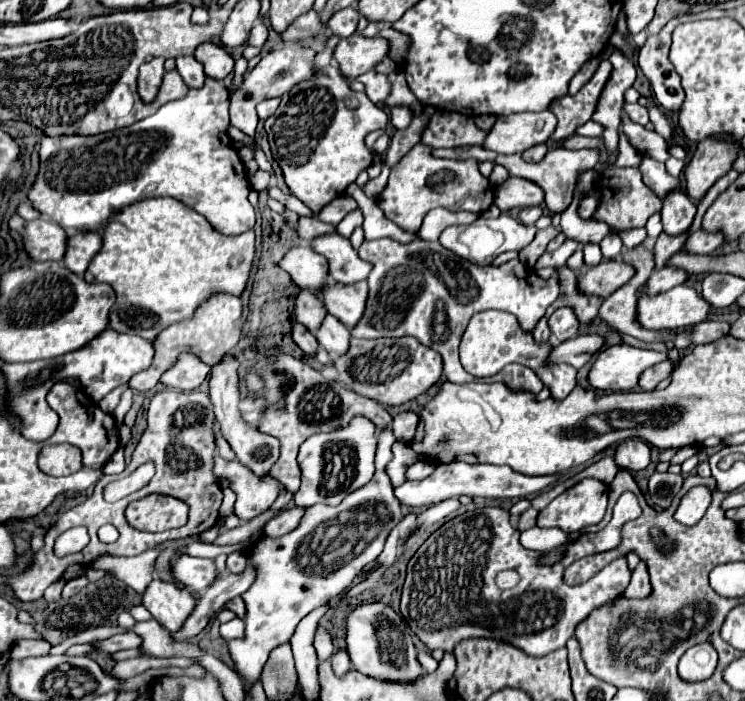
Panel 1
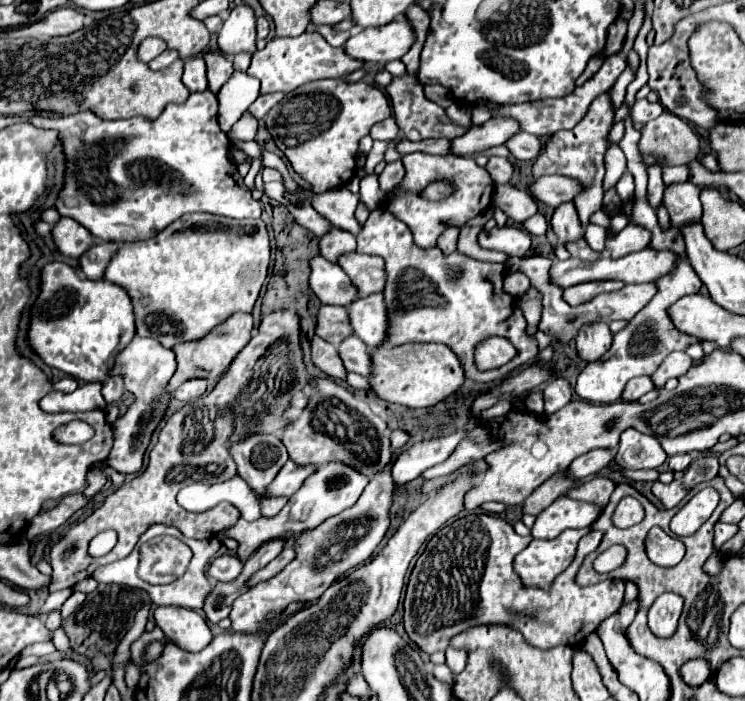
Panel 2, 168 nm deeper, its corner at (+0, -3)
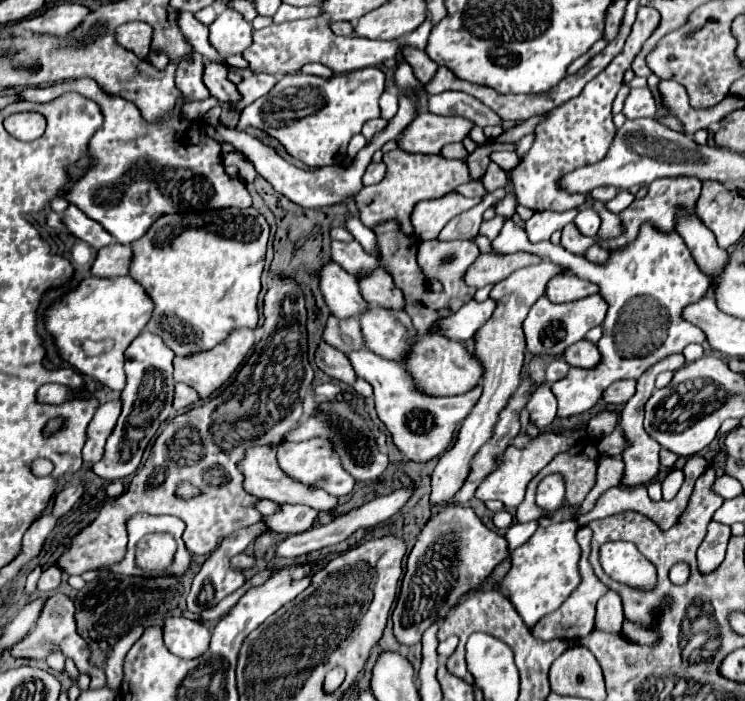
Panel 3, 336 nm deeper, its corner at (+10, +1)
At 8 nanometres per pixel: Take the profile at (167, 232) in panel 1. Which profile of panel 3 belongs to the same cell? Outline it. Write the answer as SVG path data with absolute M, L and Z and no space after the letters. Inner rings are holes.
M255 208L215 210L193 222L173 214L161 216L151 232L133 244L133 264L129 268L131 278L139 282L155 302L155 312L147 330L161 336L177 356L193 356L197 352L211 350L237 328L253 330L259 324L257 296L261 292L267 238L269 224Z

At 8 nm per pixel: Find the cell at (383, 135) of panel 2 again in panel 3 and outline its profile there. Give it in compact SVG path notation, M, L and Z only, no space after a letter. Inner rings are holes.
M385 90L381 94L379 106L381 106L381 118L385 118L385 120L393 118L397 114L397 94L393 90Z

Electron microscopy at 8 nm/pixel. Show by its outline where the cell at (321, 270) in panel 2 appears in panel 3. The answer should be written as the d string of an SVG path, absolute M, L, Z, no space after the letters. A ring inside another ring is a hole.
M335 262L323 266L319 286L329 310L337 318L359 318L369 308L369 302L361 296L359 280Z

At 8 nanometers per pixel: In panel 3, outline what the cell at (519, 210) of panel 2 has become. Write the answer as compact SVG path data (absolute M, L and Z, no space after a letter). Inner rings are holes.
M467 182L467 184L461 184L455 188L455 192L463 194L463 196L485 196L487 190L481 182Z

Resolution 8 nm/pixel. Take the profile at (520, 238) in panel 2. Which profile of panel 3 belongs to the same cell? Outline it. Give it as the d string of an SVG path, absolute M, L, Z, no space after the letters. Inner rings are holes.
M495 216L495 218L491 218L491 220L483 220L479 234L487 236L489 240L493 240L493 238L501 232L503 224L505 224L505 218L503 218L503 216Z

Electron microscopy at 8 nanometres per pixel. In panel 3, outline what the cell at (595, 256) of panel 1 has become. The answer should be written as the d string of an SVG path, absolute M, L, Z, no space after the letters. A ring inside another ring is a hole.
M589 206L589 208L581 208L581 210L579 210L579 214L575 216L573 224L579 228L581 234L585 234L585 236L597 236L601 218L599 218L597 210Z

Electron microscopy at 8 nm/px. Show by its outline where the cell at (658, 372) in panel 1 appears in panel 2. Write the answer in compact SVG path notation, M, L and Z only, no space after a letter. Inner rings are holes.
M637 376L635 380L627 382L627 388L623 390L623 400L627 402L635 402L639 400L643 394L647 394L649 390L653 390L653 380L651 376Z

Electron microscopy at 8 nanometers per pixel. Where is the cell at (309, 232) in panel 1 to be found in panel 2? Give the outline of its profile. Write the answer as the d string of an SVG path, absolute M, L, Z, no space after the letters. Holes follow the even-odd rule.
M331 226L329 232L325 232L319 238L319 250L321 250L323 258L335 262L341 254L355 250L355 236L351 236L351 232L347 232L347 230Z

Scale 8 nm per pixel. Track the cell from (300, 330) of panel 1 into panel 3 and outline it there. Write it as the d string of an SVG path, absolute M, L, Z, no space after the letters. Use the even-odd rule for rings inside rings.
M325 342L317 348L315 362L325 374L329 374L335 380L341 380L345 384L355 384L355 380L357 380L357 374L353 370L353 366L349 364L347 354L343 354L341 350L337 350Z

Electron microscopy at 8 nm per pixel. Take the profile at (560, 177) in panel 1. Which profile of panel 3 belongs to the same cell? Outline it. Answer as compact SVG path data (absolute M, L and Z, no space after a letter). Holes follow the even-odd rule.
M567 224L563 228L563 236L561 236L561 244L565 246L565 250L577 254L577 256L585 256L587 248L595 244L595 238L587 238L581 236L581 232L577 232L577 228L573 224Z

